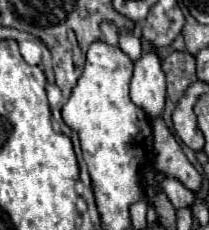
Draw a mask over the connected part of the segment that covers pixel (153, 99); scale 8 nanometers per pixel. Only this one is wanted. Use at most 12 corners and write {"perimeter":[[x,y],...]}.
{"perimeter":[[156,51],[134,63],[130,99],[150,119],[164,109],[166,79]]}

